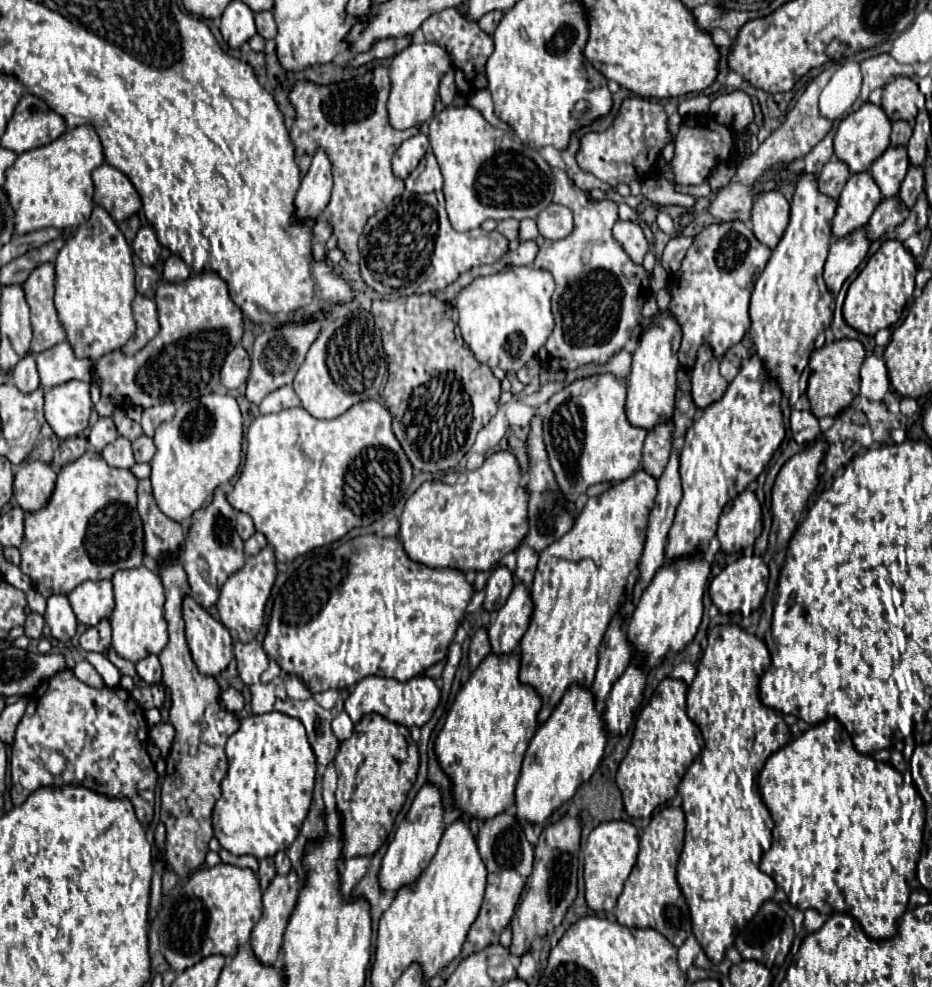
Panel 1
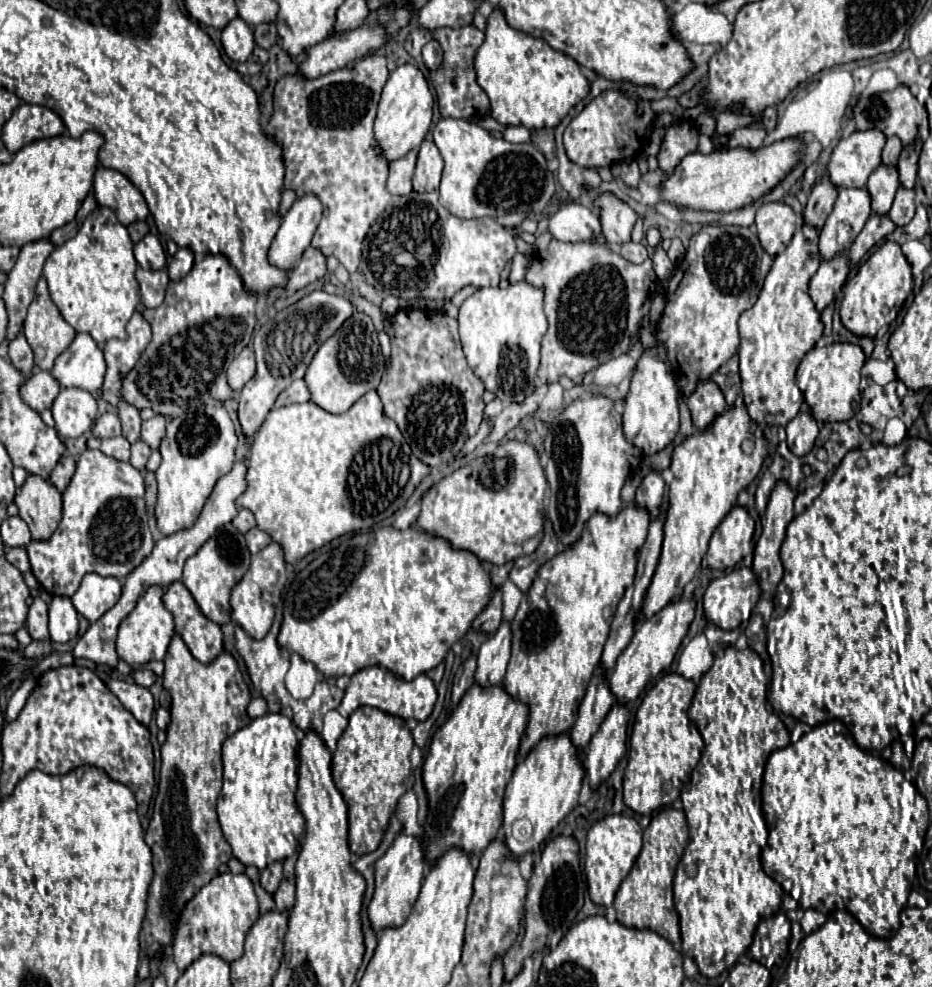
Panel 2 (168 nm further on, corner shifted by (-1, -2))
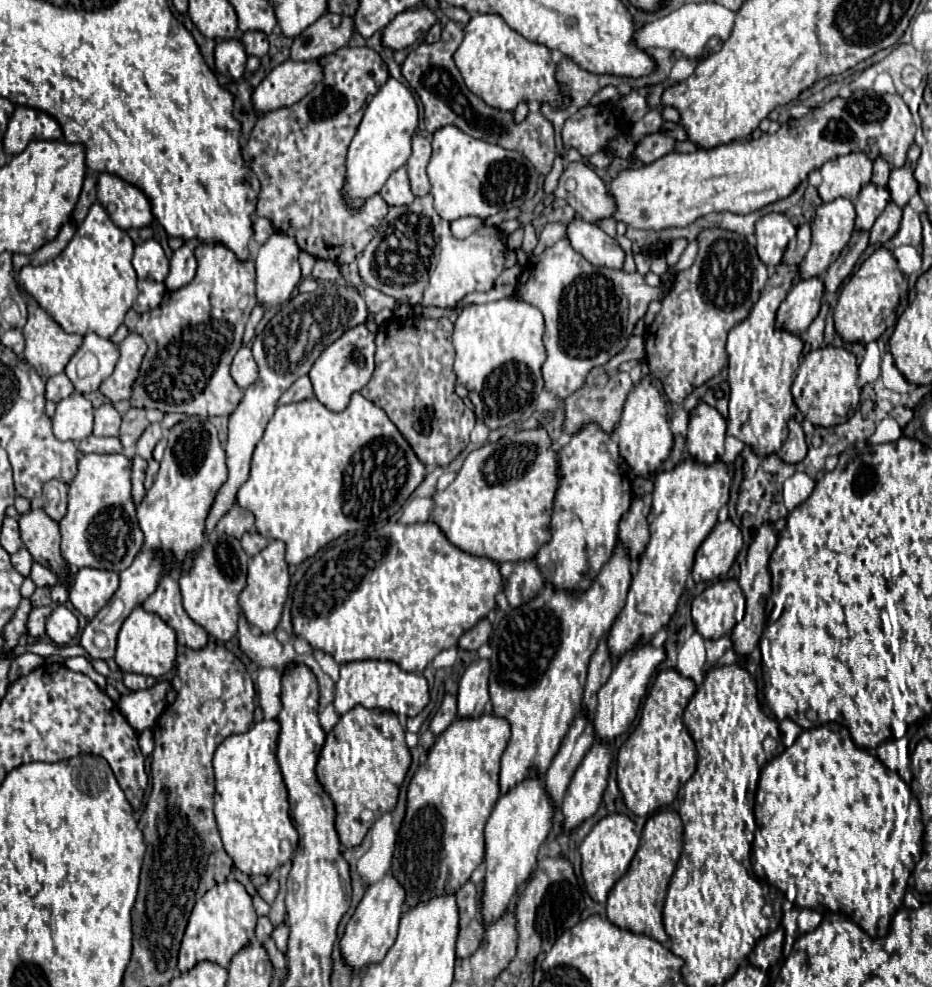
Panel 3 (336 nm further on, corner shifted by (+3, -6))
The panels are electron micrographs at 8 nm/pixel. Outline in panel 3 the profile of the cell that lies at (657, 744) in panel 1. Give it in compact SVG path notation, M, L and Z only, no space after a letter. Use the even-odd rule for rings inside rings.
M676 669L660 671L644 701L638 727L618 751L618 787L626 807L640 817L670 805L676 799L678 789L696 771L696 745L682 721L682 713L694 691L694 681L682 677Z

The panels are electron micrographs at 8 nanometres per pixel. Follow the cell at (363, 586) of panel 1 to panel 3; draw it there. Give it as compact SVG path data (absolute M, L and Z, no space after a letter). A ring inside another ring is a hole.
M388 523L372 533L344 535L324 549L296 585L292 625L298 637L308 639L314 649L322 649L338 663L382 659L394 661L410 673L424 671L440 651L454 647L468 629L496 609L496 595L502 589L498 563L454 547L436 523Z

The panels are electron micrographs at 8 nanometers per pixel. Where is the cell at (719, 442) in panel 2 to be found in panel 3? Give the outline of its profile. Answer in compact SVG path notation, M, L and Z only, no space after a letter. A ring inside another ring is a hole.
M684 459L672 471L658 473L648 517L650 541L640 555L640 567L632 577L626 605L608 635L608 649L614 661L622 657L622 653L634 649L634 645L650 643L676 613L678 599L694 565L694 553L714 529L718 511L728 501L730 483L732 477L728 473L728 465L722 461L714 465L702 465L698 461Z

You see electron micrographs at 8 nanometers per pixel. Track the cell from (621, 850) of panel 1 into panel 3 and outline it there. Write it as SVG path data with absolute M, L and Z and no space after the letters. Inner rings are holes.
M612 813L600 819L586 835L578 851L582 857L582 877L586 883L586 891L596 903L606 903L606 897L614 887L614 883L628 871L630 861L638 849L638 843L640 843L640 833L636 831L634 821L622 813Z

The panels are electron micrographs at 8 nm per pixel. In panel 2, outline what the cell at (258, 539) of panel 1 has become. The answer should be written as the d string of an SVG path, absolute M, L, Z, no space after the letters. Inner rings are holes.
M256 527L246 533L246 545L248 545L248 549L250 549L252 555L256 555L258 551L262 551L270 541L272 539L268 537L268 533L264 533L264 531L256 529Z

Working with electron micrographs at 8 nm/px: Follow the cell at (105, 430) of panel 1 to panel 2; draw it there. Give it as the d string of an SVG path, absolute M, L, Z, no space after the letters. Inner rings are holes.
M104 413L102 417L98 417L98 421L92 427L94 437L104 439L104 437L118 437L120 435L120 419L116 413Z

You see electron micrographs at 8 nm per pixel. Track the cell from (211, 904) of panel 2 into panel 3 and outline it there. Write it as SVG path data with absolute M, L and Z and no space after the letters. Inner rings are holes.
M226 881L212 887L200 901L196 901L192 909L178 955L178 969L188 971L200 961L214 961L222 967L228 967L230 959L254 939L256 919L258 915L254 911L252 897L246 893L244 885L238 881Z

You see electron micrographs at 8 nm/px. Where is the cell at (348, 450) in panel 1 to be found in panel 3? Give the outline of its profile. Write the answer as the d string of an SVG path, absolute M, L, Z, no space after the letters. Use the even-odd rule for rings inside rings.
M354 393L348 407L340 413L326 409L318 399L306 399L276 407L264 437L254 449L250 477L238 489L236 499L244 509L254 513L258 533L270 541L284 541L286 561L290 565L300 565L326 543L348 531L386 523L400 511L404 501L422 483L424 475L424 463L416 457L396 425L378 405L364 399L360 393Z

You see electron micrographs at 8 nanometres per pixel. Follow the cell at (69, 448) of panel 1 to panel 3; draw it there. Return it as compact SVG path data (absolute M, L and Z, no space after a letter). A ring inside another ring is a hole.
M52 479L44 485L44 501L42 507L46 511L46 515L50 515L50 519L54 521L62 521L62 517L66 515L66 499L68 499L68 487L58 481Z

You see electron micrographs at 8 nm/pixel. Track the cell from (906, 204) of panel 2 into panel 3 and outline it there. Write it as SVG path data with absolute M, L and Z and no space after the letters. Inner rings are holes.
M890 201L870 229L870 243L890 241L896 235L898 227L900 227L900 221L902 221L902 209Z

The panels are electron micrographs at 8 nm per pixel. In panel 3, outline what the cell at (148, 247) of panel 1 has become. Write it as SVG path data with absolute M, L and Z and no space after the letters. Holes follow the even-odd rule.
M154 239L136 245L132 265L134 265L136 273L138 273L138 279L158 281L158 283L162 283L166 279L168 271L170 271L168 257L164 255L162 245L158 241L154 241Z

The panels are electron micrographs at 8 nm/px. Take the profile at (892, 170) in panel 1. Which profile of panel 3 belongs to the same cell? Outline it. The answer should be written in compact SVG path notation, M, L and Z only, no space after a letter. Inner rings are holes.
M868 183L860 191L858 199L860 199L860 203L858 201L854 203L854 207L856 207L856 221L854 223L856 223L856 229L858 231L868 231L874 225L876 217L888 205L890 193L888 193L888 189L880 189L880 187Z

